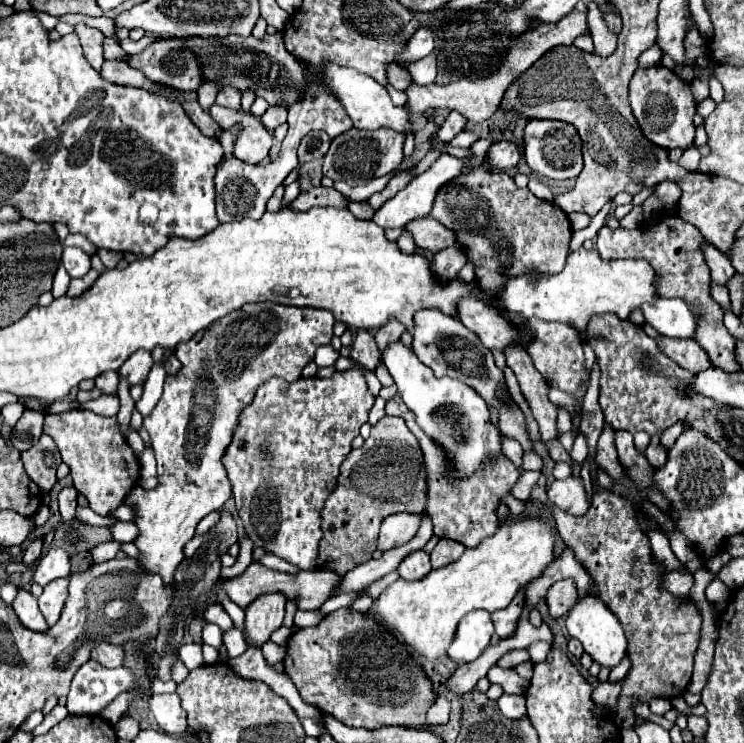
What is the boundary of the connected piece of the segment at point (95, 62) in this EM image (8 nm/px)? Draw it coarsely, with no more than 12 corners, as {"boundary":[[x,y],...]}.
{"boundary":[[86,23],[74,25],[84,57],[100,71],[104,33]]}

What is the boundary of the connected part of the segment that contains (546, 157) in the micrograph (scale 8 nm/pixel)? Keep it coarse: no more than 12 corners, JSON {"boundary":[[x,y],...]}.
{"boundary":[[528,121],[524,157],[550,179],[584,167],[578,131],[562,121]]}

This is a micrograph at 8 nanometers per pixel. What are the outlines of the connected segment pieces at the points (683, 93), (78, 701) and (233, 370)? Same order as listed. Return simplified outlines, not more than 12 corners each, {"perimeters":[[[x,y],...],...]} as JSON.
{"perimeters":[[[654,65],[630,81],[648,141],[694,147],[696,101],[674,71]],[[90,659],[72,679],[66,709],[98,715],[128,691],[128,667]],[[250,303],[180,343],[144,419],[138,565],[166,585],[230,497],[222,453],[272,377],[333,338],[325,309]]]}

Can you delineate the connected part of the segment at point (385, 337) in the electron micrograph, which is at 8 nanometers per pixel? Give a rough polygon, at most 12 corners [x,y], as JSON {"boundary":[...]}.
{"boundary":[[390,317],[376,333],[382,351],[390,341],[398,341],[404,325]]}

